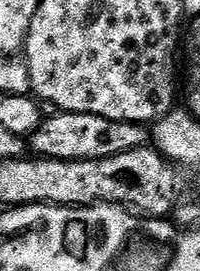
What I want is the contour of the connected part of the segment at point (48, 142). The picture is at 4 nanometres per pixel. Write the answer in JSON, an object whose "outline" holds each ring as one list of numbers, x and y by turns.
{"outline":[[55,112,44,117,29,138,32,155,53,160,105,160,121,152,135,150,138,146,148,145,149,130,138,122,114,122,105,116,92,114,68,114]]}

